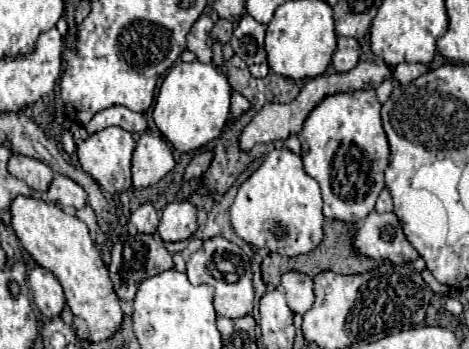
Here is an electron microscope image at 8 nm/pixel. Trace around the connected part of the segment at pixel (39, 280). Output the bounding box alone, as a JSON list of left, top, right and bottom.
[28,266,64,316]

